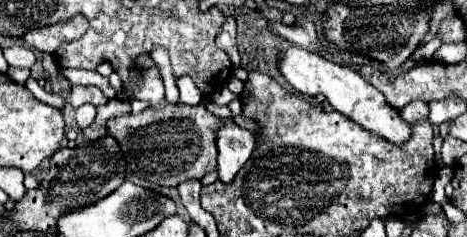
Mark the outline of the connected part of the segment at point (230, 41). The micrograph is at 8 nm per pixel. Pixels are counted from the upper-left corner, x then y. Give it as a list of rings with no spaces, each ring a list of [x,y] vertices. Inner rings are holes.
[[[227,17],[223,29],[221,29],[219,37],[217,37],[217,45],[219,45],[219,49],[223,49],[223,51],[229,55],[233,67],[237,69],[237,67],[241,67],[241,61],[239,61],[239,53],[237,53],[235,33],[237,33],[237,31],[235,31],[235,21],[233,21],[231,17]]]

